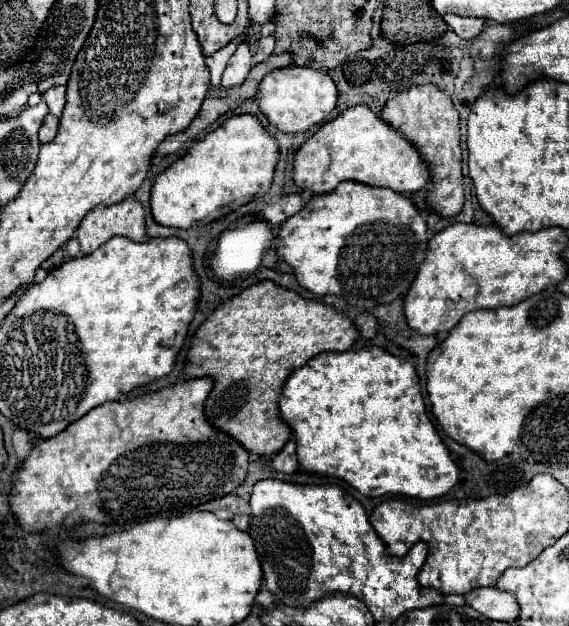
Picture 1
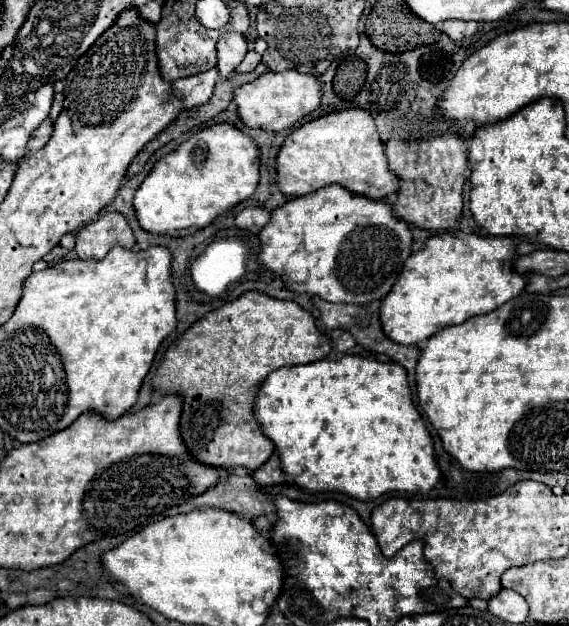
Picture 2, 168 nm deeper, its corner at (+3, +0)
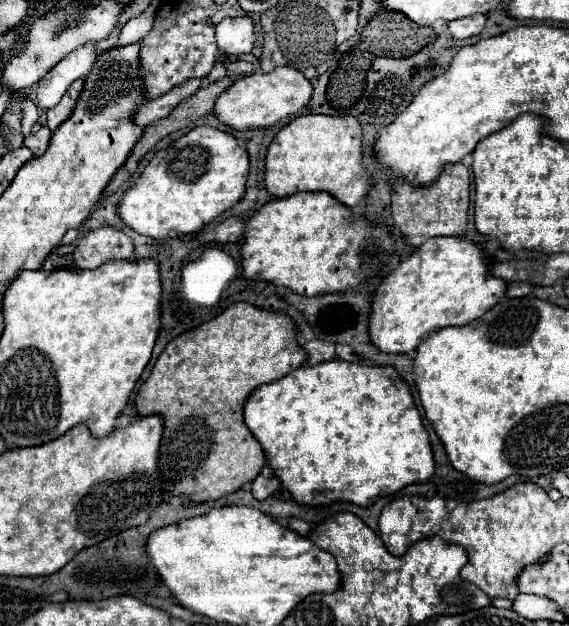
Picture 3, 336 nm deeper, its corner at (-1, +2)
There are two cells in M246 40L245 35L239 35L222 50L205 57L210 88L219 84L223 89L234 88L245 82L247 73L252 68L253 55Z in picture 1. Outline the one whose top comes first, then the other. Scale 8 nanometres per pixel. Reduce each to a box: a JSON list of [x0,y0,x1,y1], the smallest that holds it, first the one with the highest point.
[[205,35,247,88],[220,41,252,89]]

